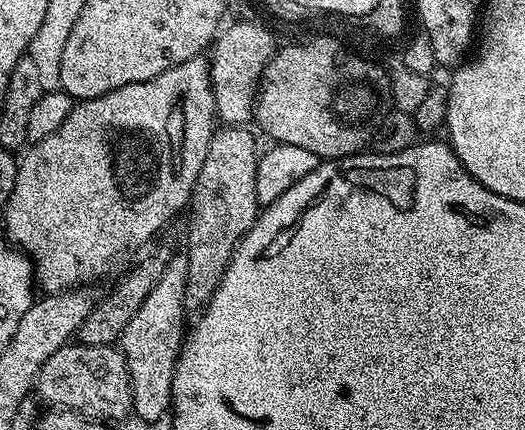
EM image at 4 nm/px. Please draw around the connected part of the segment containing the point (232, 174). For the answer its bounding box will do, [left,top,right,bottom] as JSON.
[184,126,260,314]

